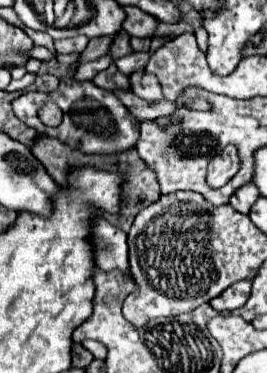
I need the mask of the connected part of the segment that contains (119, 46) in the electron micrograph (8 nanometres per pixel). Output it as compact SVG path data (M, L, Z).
M123 30L119 32L119 38L113 42L113 46L111 46L111 56L117 60L117 58L121 58L121 56L127 56L127 54L131 54L133 50L131 50L131 46L129 46L129 36L125 36L123 34Z

